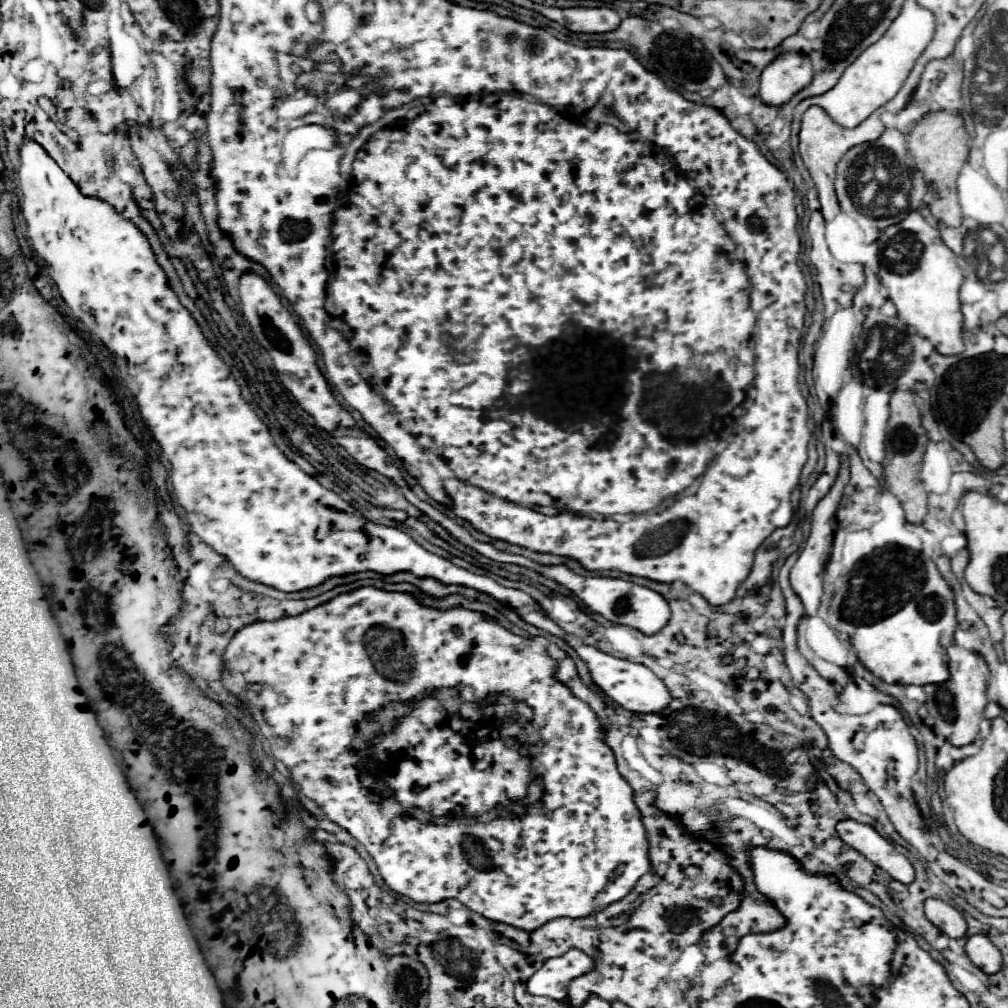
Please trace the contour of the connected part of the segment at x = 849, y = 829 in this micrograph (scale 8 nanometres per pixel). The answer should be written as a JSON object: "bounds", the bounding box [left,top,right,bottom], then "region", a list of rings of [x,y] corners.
{"bounds":[837,820,915,884],"region":[[[839,820],[837,822],[837,834],[839,838],[861,852],[867,860],[871,860],[875,866],[885,870],[889,876],[893,876],[901,884],[911,884],[915,874],[911,862],[895,850],[895,846],[885,840],[871,824],[863,824],[857,820]]]}

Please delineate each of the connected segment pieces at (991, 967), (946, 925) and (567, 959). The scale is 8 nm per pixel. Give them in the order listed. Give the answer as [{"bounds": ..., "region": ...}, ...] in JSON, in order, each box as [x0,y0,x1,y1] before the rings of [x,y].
[{"bounds":[965,936,1001,974],"region":[[[969,936],[965,944],[965,952],[969,960],[981,968],[985,974],[995,974],[1001,970],[1001,952],[987,936]]]},{"bounds":[925,898,967,938],"region":[[[939,898],[925,900],[925,916],[951,938],[963,938],[967,934],[967,922],[963,920],[961,912]]]},{"bounds":[527,948,595,1000],"region":[[[573,948],[565,956],[547,960],[527,982],[527,992],[533,996],[549,996],[555,1000],[565,1000],[567,986],[573,978],[591,972],[595,962],[585,952]]]}]

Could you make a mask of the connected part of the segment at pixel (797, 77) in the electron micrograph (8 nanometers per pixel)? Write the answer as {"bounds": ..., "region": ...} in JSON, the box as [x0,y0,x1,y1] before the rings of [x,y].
{"bounds":[759,52,813,106],"region":[[[801,52],[779,54],[761,74],[759,94],[765,104],[781,106],[793,94],[809,86],[813,80],[813,64]]]}

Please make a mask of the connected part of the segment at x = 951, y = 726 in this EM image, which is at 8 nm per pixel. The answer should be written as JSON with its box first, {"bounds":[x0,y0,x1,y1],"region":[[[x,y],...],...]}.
{"bounds":[933,646,987,746],"region":[[[949,646],[947,648],[947,656],[951,662],[951,678],[945,682],[947,690],[953,694],[953,704],[955,704],[955,720],[953,722],[935,722],[933,732],[941,734],[947,742],[951,742],[953,746],[965,746],[971,744],[977,736],[979,736],[979,722],[983,720],[983,710],[987,706],[987,682],[985,682],[985,674],[981,670],[981,656],[965,650],[961,646]]]}

